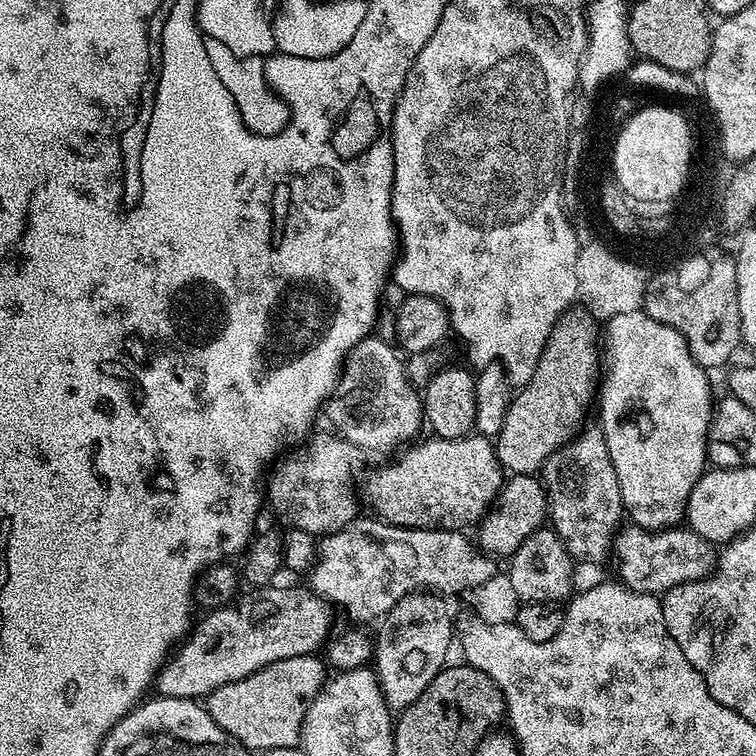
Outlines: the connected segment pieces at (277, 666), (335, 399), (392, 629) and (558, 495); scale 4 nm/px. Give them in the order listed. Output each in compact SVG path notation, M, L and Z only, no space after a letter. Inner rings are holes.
M319 655L286 658L232 684L218 686L218 690L208 693L206 707L210 718L214 718L226 734L253 753L295 748L301 743L304 719L312 699L326 683L324 672L326 665Z
M369 334L357 348L352 349L340 377L340 383L328 397L326 405L326 416L328 412L329 418L332 419L333 426L331 425L331 427L343 439L369 453L388 452L391 448L399 449L401 446L415 441L421 435L421 433L419 434L420 427L423 429L426 424L421 393L408 380L404 371L405 361L402 359L401 353L391 343L389 344L384 340L379 340L376 334Z
M415 592L403 596L381 619L380 633L374 636L374 671L389 709L411 706L449 663L452 620L442 600L445 599L434 592Z
M599 427L587 428L550 454L538 475L548 495L551 527L560 535L573 561L600 564L607 556L609 559L626 513L622 486L618 486L618 474L614 474L614 462L610 462L610 450L603 431Z

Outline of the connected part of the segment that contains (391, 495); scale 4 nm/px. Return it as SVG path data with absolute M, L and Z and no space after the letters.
M469 434L461 440L431 439L421 439L405 447L393 464L384 464L372 473L367 473L368 481L362 484L367 507L369 504L376 511L373 513L385 524L397 524L399 528L438 528L454 532L467 529L467 524L479 525L506 479L505 469L500 467L500 459L496 457L495 443L489 437L479 434Z

